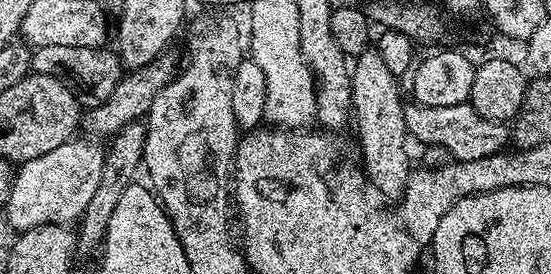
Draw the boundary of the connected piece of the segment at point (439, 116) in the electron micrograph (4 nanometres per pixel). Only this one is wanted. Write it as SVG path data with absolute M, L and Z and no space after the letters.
M408 101L404 105L404 117L409 136L415 142L417 139L420 145L440 147L447 151L453 160L462 163L496 155L505 150L510 143L509 124L498 119L482 117L478 109L474 109L469 102L424 107L418 102Z

